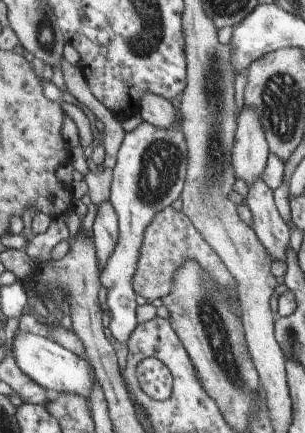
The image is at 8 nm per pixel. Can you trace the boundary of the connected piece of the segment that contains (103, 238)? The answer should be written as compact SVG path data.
M110 199L99 203L93 223L93 233L97 249L97 265L102 272L115 249L118 235L118 217Z

